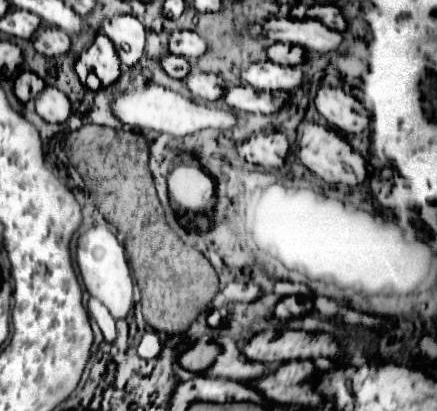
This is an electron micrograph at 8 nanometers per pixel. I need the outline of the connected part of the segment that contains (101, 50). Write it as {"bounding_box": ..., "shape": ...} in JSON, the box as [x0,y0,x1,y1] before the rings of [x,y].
{"bounding_box":[74,32,120,86],"shape":[[[98,32],[94,36],[94,42],[78,56],[74,70],[82,84],[86,82],[86,74],[94,72],[100,78],[102,86],[110,86],[120,76],[118,66],[120,66],[120,60],[112,42],[102,32]]]}

